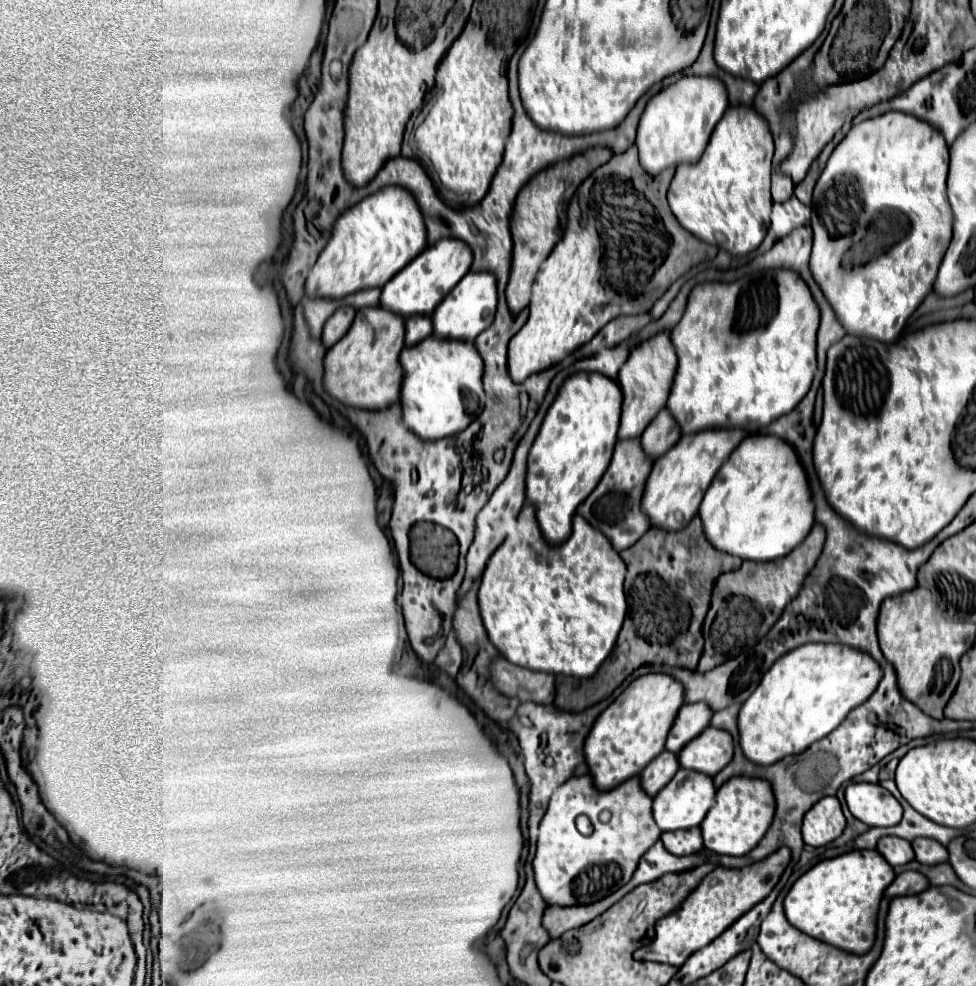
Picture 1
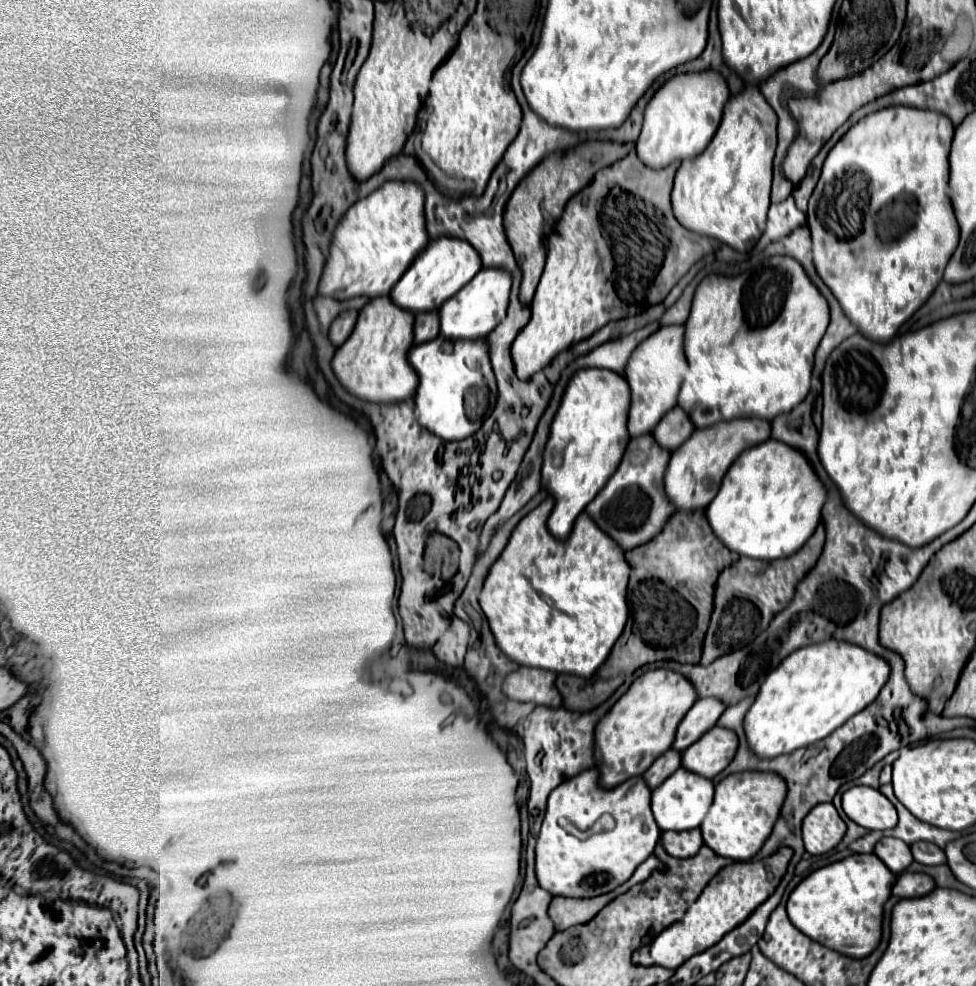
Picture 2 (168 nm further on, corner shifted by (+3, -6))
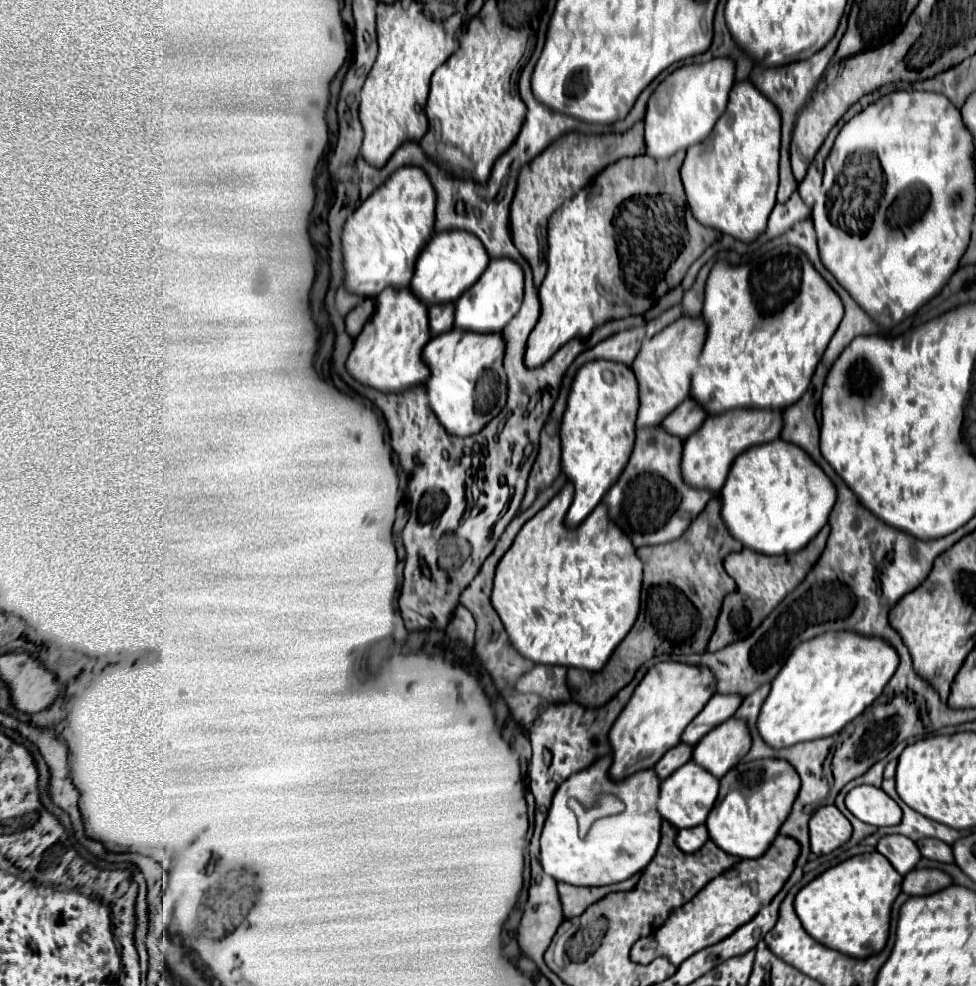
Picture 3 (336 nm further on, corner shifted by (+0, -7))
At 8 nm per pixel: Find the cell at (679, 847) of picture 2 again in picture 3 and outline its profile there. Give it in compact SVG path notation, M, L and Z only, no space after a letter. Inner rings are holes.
M698 825L694 829L680 829L678 837L676 837L676 845L686 853L698 851L706 841L708 841L706 825Z

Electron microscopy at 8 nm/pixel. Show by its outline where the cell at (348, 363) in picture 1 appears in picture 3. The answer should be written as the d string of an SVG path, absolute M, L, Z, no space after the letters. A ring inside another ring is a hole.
M386 287L376 297L376 313L364 325L354 341L354 349L346 361L350 375L378 391L406 391L428 381L428 365L420 359L424 343L428 343L428 307L424 307L410 289L396 291Z

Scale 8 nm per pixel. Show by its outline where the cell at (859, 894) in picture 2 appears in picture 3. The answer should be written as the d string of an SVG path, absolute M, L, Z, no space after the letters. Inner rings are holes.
M878 851L856 855L830 867L796 895L794 909L808 935L844 955L866 959L880 953L888 941L890 909L900 895L902 875Z

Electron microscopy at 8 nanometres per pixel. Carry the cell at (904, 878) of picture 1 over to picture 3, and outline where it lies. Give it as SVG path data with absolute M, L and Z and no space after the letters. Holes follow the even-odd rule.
M914 869L904 875L902 891L906 895L930 895L952 885L952 877L940 869Z

